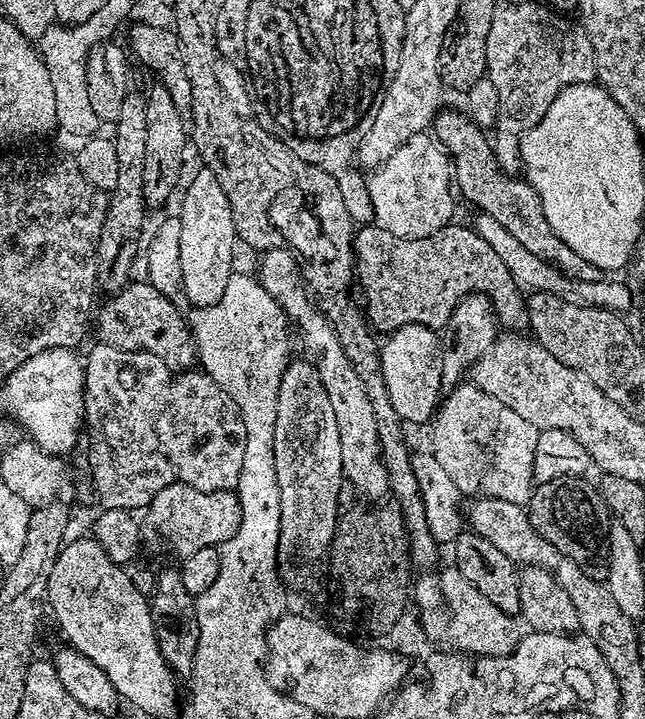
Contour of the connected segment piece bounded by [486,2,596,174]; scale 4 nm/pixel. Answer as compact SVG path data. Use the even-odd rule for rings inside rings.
M547 3L512 4L509 8L497 7L494 22L490 22L490 35L486 38L486 62L488 70L486 78L498 90L500 112L496 115L494 125L494 151L496 163L505 173L517 171L520 158L520 137L525 136L550 110L550 104L562 89L572 84L590 84L596 80L596 59L594 46L590 46L590 38L583 27L574 25L561 13L548 7Z

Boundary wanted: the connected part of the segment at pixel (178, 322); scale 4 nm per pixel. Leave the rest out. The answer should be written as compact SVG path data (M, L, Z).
M129 282L120 291L111 293L107 299L101 306L100 313L94 316L95 339L99 343L127 352L149 352L162 358L162 362L166 362L166 366L173 370L188 370L193 367L197 354L192 331L165 293L159 292L149 282Z

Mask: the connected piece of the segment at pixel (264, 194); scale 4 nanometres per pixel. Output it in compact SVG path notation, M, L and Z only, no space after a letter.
M211 15L202 18L198 34L186 34L179 41L192 94L191 143L192 140L196 143L201 158L208 163L205 164L207 171L214 173L226 190L237 237L259 250L287 248L302 265L302 279L311 299L332 324L332 329L342 342L346 358L350 358L354 366L354 374L362 378L362 386L374 406L384 469L388 475L388 491L391 499L396 499L395 507L407 529L411 563L417 569L432 570L428 568L435 566L441 545L428 529L426 506L411 465L413 453L404 441L405 429L400 415L394 410L394 404L390 402L390 394L382 378L381 345L378 340L376 344L377 337L361 305L356 305L348 293L354 288L356 266L354 221L342 198L340 184L326 170L302 162L302 158L295 156L280 141L279 136L266 131L259 119L247 120L236 105L226 98L226 94L222 94L222 88L214 78L218 49Z

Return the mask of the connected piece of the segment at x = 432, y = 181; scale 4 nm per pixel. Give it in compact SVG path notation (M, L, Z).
M421 134L410 138L386 162L371 173L367 181L372 209L376 215L375 223L385 228L391 236L399 240L417 240L433 236L447 224L453 223L452 196L454 200L454 164L447 152L431 135Z

